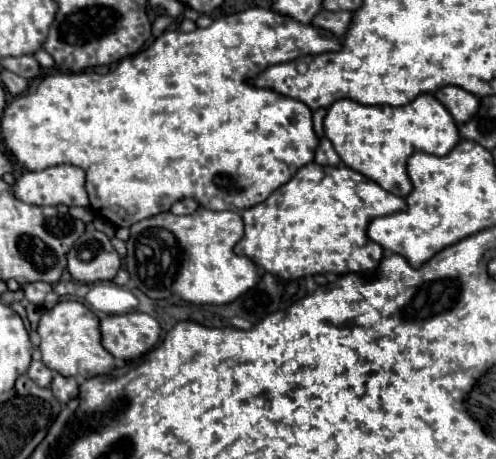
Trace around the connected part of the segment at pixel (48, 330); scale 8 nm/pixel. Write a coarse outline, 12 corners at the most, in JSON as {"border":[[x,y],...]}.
{"border":[[77,300],[49,308],[41,356],[61,376],[103,376],[115,358]]}

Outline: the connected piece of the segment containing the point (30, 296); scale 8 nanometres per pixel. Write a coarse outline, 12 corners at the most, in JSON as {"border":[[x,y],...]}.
{"border":[[31,282],[25,298],[33,304],[43,302],[51,284]]}

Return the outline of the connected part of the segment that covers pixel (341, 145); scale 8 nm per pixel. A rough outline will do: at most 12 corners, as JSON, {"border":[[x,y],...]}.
{"border":[[337,100],[325,136],[347,168],[407,198],[413,152],[461,140],[449,110]]}

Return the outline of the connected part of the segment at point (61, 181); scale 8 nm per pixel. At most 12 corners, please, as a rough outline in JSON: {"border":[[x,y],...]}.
{"border":[[85,170],[25,172],[13,192],[27,204],[87,206]]}

